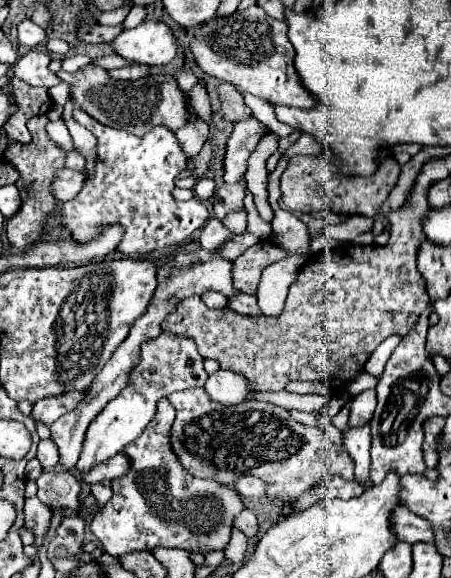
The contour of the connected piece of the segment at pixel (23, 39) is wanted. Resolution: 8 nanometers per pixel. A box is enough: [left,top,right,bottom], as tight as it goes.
[18,20,46,48]

